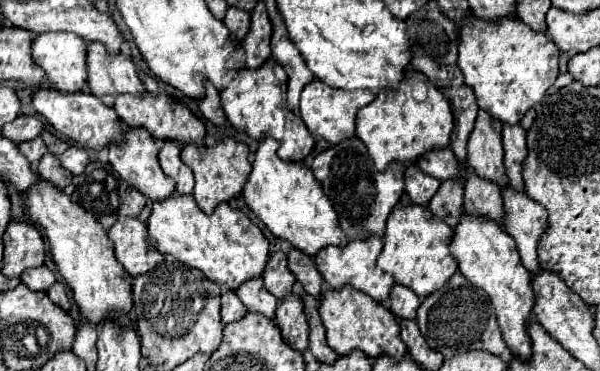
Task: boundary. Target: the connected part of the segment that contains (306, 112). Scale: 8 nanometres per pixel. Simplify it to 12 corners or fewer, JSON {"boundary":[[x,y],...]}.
{"boundary":[[315,79],[301,93],[305,127],[331,145],[355,135],[377,93]]}

